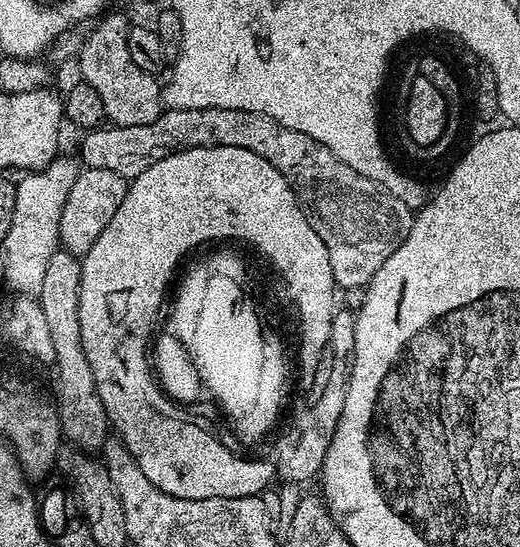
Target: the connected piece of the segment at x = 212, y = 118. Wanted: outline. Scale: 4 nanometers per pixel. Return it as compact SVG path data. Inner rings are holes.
M165 109L151 125L127 125L114 127L102 125L90 130L89 135L81 143L80 162L85 167L95 169L111 169L111 173L119 173L126 181L134 179L143 169L155 165L155 161L163 161L163 157L174 155L183 149L196 147L218 147L231 145L239 149L251 149L251 153L259 153L263 161L271 161L279 173L283 173L286 181L293 186L305 216L311 221L315 233L327 245L327 257L331 257L331 273L334 284L341 287L358 287L364 289L369 286L371 277L379 273L379 265L395 253L395 249L407 237L413 224L414 212L401 199L389 191L384 191L378 183L355 173L351 165L343 165L331 149L327 149L319 141L307 137L307 133L299 133L295 129L287 129L287 125L279 125L271 117L263 117L263 113L247 113L243 109Z

